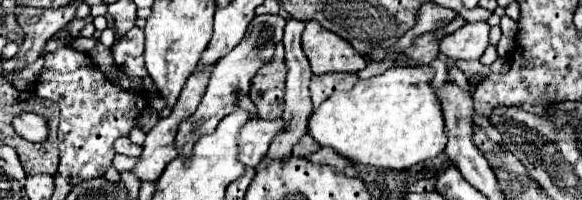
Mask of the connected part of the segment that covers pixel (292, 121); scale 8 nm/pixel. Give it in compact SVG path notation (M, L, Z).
M288 20L286 28L284 28L284 46L286 46L286 66L288 66L288 76L286 76L286 94L284 94L284 130L272 138L270 142L270 150L268 150L268 158L288 158L292 152L292 146L308 132L308 118L312 116L312 102L310 102L310 78L312 78L312 70L308 64L308 58L302 52L300 46L300 34L304 30L304 22L298 20Z

